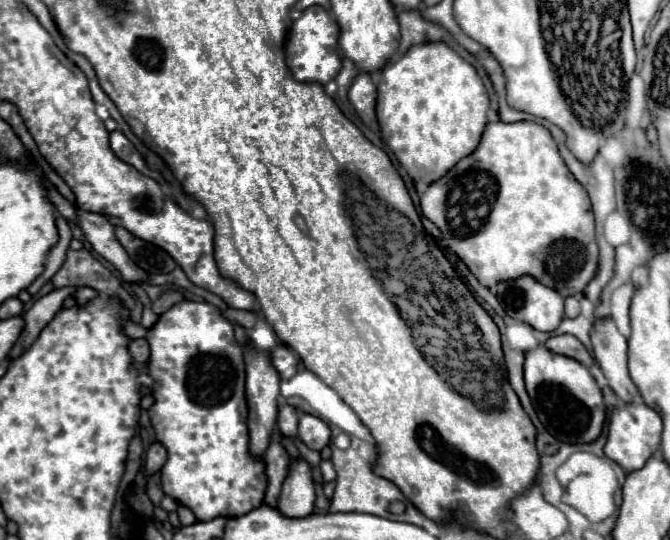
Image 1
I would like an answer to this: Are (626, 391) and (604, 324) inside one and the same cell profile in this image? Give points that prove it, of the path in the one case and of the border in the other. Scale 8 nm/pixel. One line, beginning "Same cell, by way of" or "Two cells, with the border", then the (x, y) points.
Same cell, by way of (611, 359)

